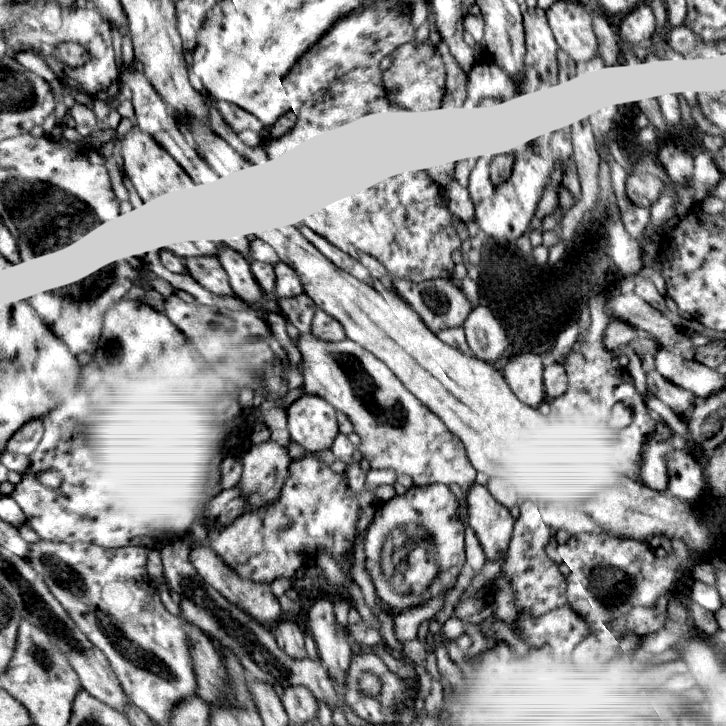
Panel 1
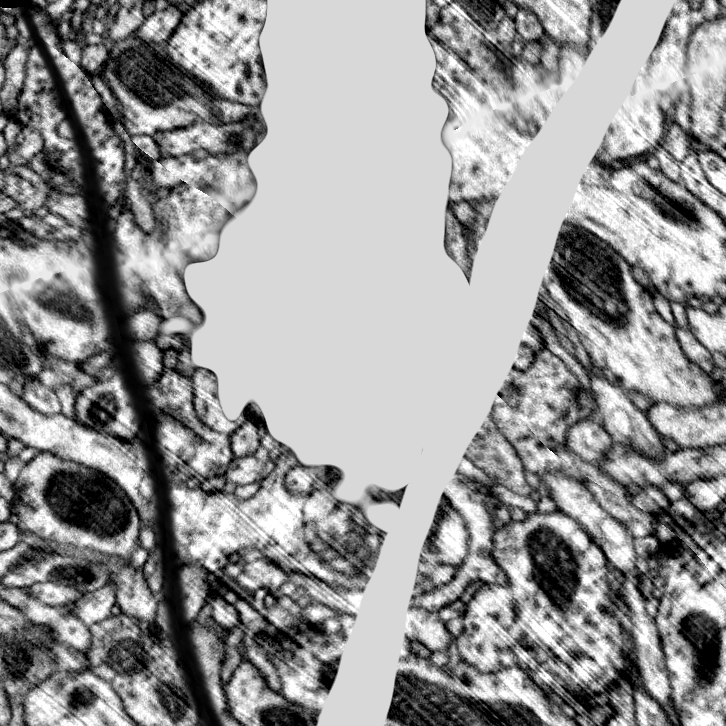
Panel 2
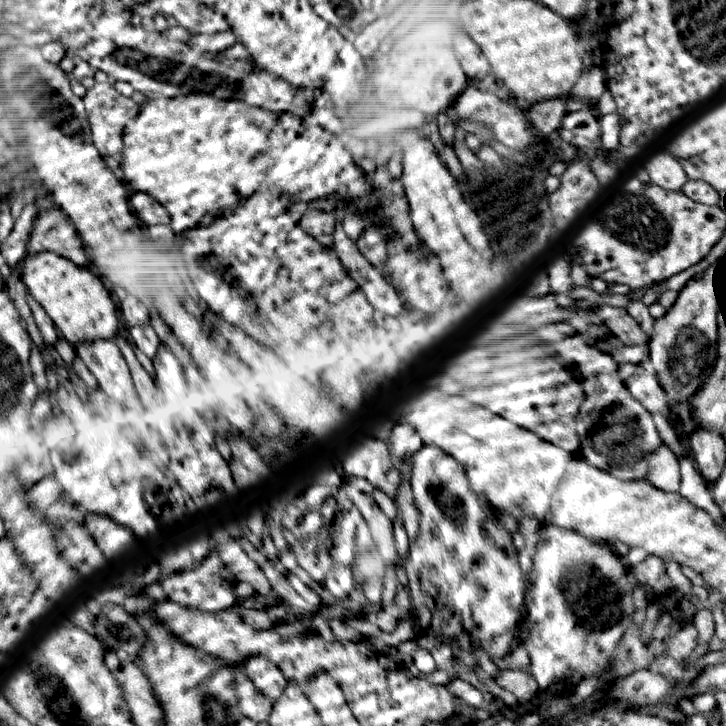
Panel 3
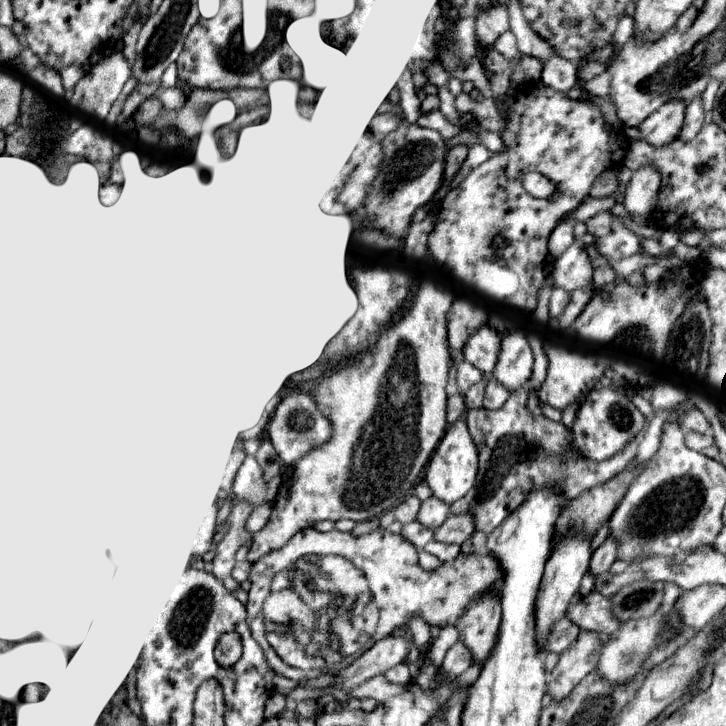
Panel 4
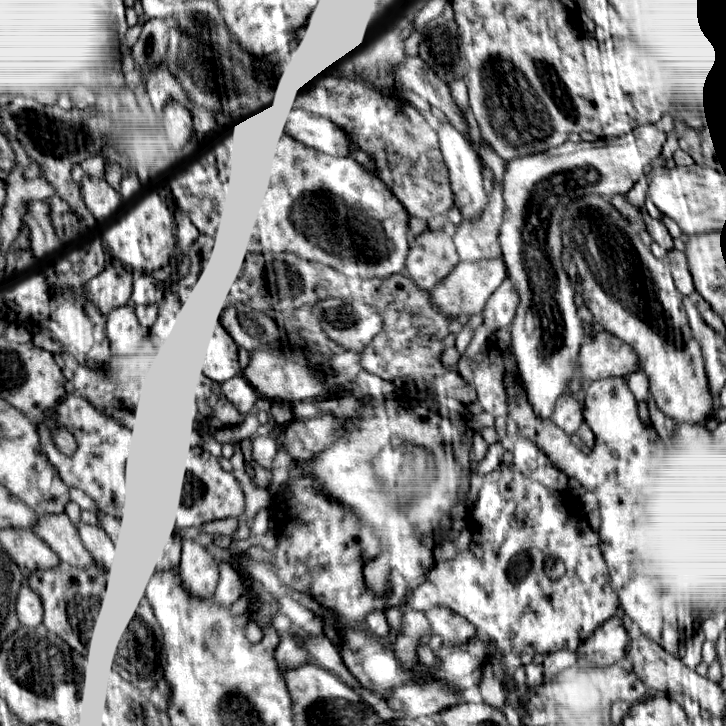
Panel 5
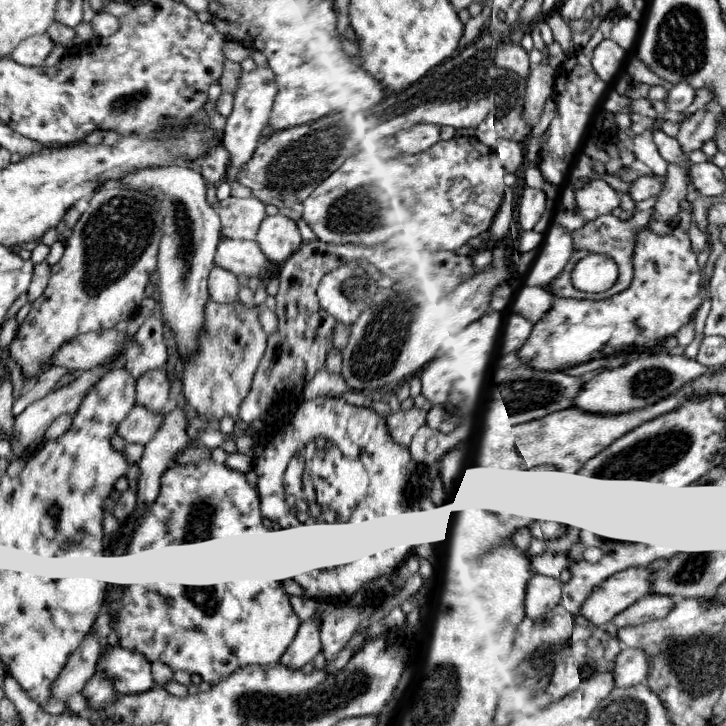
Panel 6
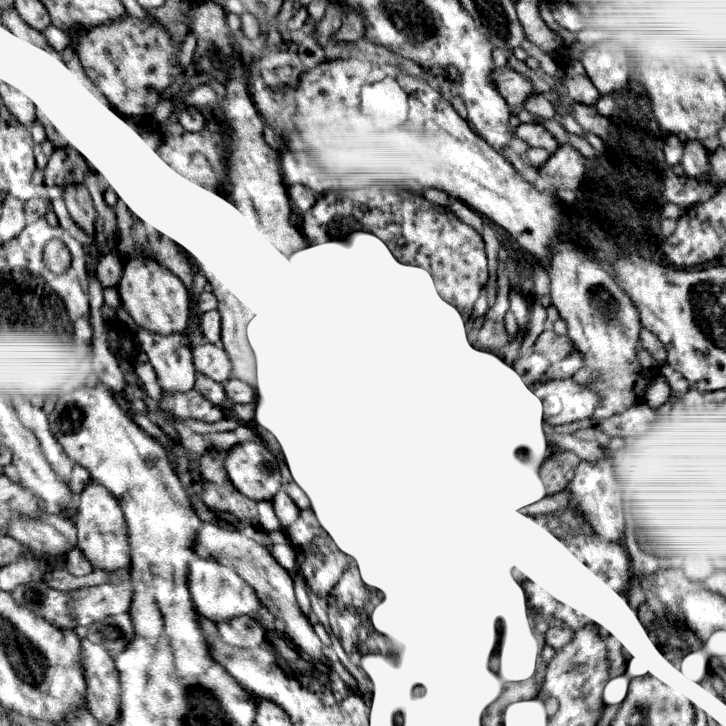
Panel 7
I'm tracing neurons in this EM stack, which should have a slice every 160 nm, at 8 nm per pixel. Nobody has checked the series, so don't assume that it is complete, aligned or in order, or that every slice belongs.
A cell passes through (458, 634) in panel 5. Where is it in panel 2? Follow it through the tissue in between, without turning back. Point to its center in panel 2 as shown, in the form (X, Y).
(416, 625)

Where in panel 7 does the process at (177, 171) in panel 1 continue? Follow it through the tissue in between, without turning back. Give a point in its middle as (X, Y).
(155, 298)

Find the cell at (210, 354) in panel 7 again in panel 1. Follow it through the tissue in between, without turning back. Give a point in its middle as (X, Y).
(288, 286)

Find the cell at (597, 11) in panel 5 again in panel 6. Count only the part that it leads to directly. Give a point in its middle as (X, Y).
(32, 52)

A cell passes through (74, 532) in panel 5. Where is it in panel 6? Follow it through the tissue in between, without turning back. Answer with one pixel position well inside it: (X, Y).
(545, 591)

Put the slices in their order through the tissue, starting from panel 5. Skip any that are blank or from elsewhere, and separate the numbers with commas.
5, 6, 2, 4, 7, 3, 1

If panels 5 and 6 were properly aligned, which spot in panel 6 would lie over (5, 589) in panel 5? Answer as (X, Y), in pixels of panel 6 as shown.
(639, 656)

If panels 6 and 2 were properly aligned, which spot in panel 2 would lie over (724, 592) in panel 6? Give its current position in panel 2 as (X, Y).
(4, 586)

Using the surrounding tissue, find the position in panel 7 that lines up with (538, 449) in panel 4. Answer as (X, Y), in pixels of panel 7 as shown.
(157, 456)

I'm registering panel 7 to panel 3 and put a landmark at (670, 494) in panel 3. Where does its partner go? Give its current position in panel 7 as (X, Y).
(697, 579)

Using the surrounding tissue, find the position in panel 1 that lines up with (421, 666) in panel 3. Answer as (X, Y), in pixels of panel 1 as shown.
(454, 665)

